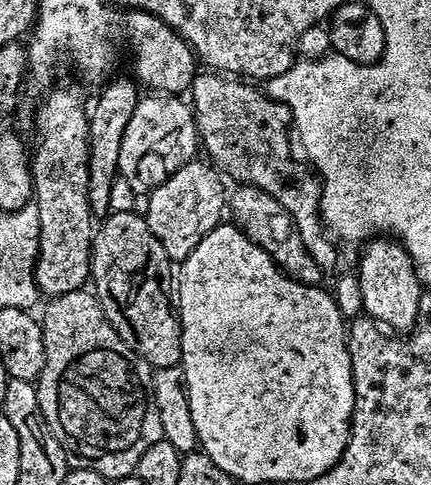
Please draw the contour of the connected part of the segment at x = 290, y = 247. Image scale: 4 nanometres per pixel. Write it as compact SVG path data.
M240 184L235 189L227 197L227 209L230 216L231 213L233 215L231 219L235 226L239 227L257 246L265 249L290 279L301 284L320 286L323 280L322 272L311 255L306 253L293 221L283 205L255 185Z

